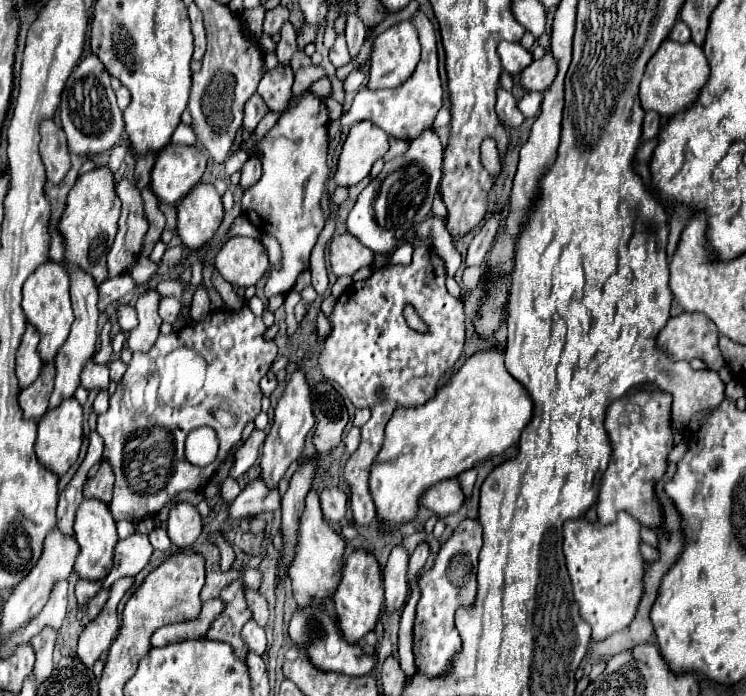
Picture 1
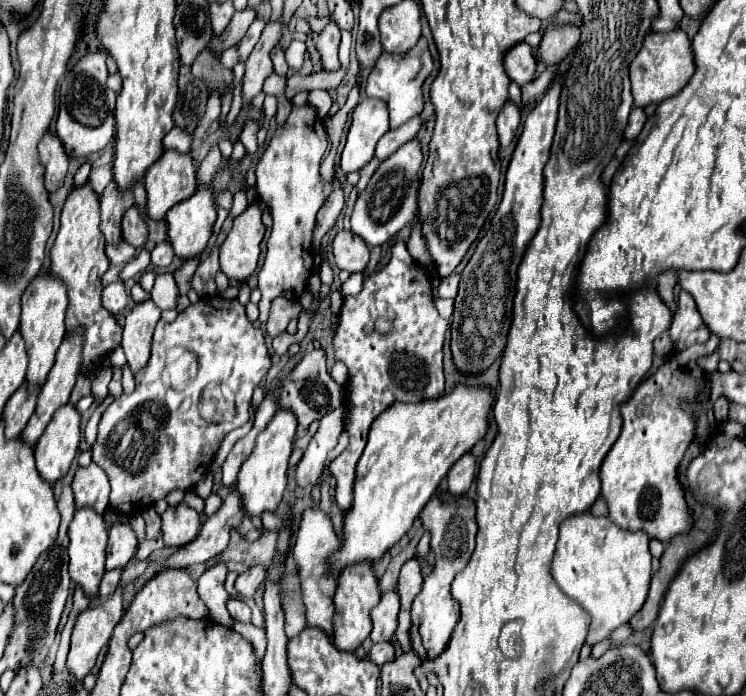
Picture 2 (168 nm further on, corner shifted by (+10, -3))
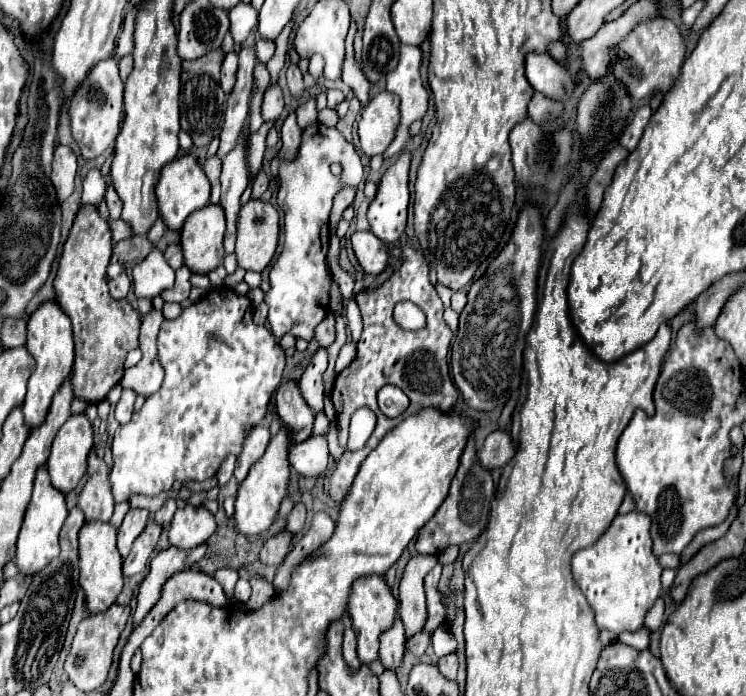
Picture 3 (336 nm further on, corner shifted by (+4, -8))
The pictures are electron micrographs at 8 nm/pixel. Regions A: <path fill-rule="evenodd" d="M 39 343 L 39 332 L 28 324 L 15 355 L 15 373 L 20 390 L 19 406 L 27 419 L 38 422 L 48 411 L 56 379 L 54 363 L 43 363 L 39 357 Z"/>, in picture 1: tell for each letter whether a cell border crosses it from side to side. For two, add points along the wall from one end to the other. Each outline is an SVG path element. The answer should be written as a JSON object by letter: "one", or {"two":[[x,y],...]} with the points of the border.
{"A":{"two":[[44,363],[31,382],[20,390]]}}

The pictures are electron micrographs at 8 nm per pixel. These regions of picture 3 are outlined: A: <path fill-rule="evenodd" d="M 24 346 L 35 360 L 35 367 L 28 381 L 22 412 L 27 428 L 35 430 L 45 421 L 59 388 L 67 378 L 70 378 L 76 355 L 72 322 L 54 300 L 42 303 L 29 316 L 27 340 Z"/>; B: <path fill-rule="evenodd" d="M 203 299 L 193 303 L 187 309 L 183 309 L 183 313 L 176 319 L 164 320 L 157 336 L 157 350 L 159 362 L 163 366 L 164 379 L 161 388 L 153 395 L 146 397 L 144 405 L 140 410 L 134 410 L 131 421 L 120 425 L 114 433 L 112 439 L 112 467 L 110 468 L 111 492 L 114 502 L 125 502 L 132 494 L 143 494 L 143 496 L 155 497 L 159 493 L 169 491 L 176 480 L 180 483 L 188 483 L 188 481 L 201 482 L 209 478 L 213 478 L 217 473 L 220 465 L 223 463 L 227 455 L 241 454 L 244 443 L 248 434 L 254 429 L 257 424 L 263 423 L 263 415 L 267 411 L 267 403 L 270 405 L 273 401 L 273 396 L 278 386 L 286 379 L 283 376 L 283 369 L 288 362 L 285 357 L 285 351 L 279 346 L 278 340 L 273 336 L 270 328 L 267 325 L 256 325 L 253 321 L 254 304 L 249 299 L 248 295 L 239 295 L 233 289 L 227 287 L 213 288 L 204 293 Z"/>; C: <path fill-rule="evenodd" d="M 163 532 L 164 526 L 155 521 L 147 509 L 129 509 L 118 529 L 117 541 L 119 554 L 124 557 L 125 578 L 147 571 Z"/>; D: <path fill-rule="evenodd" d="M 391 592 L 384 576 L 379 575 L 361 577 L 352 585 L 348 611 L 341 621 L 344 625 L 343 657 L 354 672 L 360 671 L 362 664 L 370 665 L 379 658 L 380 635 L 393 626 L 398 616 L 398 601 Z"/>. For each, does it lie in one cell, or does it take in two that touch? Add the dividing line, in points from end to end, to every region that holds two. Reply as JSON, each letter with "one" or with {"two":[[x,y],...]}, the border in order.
{"A":"one","B":"one","C":{"two":[[150,515],[144,529],[133,542],[128,555],[124,558]]},"D":{"two":[[347,613],[355,636],[357,658],[362,663]]}}

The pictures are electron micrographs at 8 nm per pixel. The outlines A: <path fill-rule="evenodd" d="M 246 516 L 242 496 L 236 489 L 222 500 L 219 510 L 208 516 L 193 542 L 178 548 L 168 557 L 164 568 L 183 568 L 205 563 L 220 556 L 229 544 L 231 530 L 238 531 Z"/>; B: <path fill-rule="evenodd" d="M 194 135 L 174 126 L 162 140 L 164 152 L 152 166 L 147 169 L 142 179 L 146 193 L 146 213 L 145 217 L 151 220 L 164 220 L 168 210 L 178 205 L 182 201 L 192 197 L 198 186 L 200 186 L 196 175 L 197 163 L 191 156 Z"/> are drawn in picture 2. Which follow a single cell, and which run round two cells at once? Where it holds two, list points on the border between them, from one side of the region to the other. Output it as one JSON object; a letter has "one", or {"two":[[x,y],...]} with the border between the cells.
{"A":"one","B":{"two":[[164,149],[171,148],[189,153]]}}

